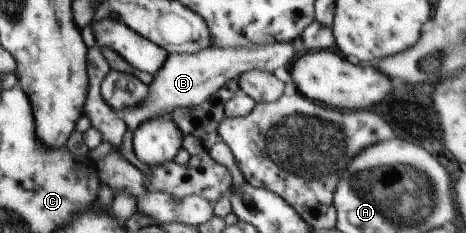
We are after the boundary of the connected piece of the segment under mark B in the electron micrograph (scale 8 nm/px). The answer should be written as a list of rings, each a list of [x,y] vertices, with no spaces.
[[[291,43],[267,44],[256,48],[218,48],[211,45],[193,53],[170,54],[163,67],[152,75],[145,101],[139,106],[121,110],[118,115],[125,122],[126,129],[134,130],[145,120],[169,116],[177,108],[199,105],[225,85],[226,81],[236,79],[244,71],[255,68],[273,73],[278,67],[288,67],[292,59]]]

